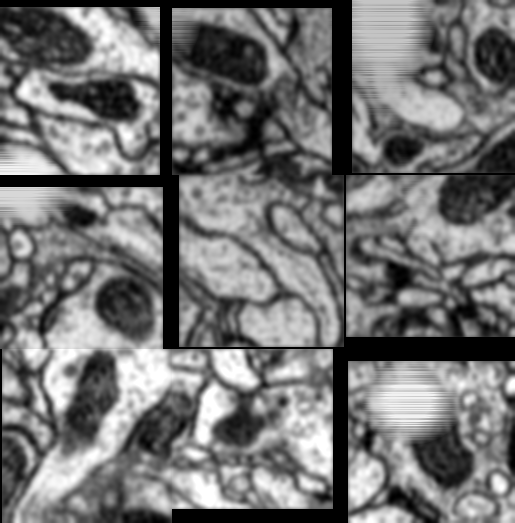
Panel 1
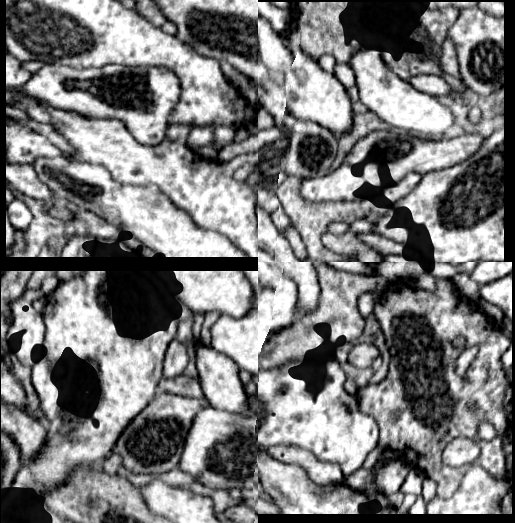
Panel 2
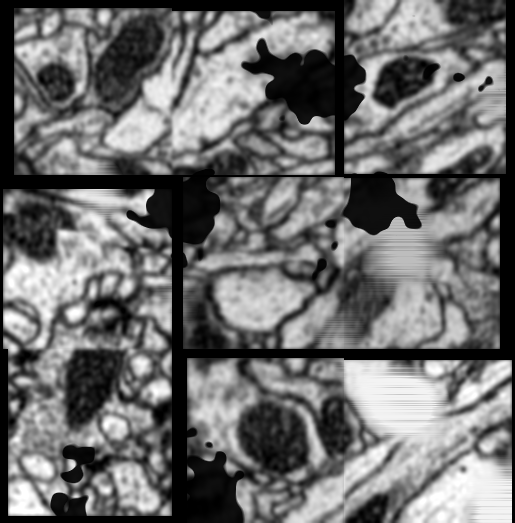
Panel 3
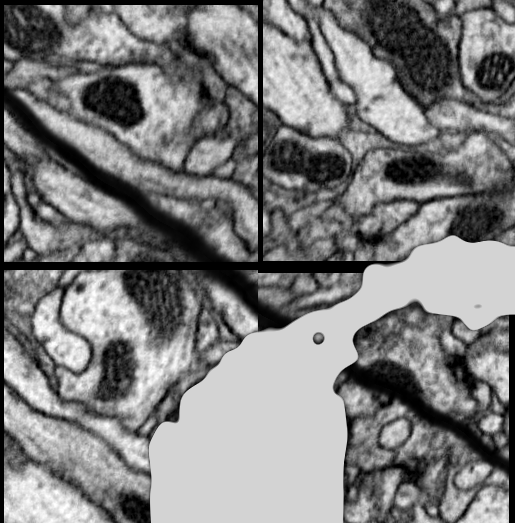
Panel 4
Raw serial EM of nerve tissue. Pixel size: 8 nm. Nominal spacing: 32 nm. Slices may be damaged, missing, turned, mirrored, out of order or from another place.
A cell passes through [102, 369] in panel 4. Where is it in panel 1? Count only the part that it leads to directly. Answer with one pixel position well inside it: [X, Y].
[109, 346]

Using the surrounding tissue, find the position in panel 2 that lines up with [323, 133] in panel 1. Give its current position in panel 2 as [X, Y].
[316, 95]

